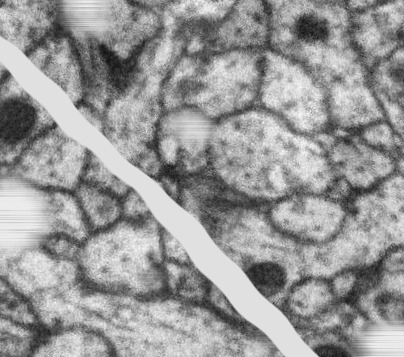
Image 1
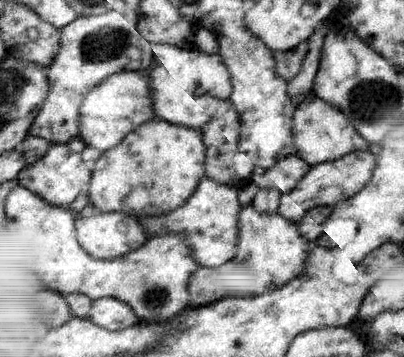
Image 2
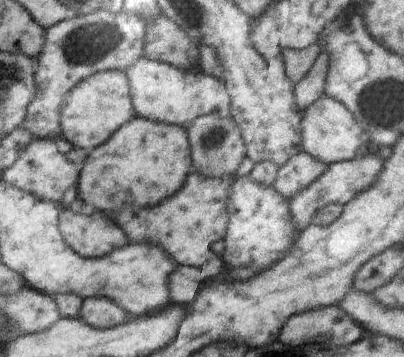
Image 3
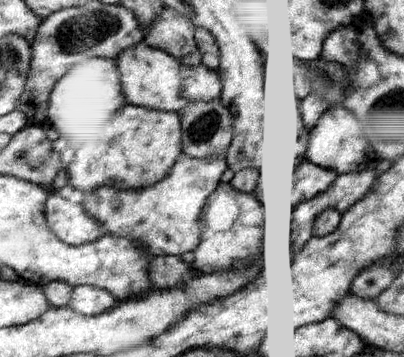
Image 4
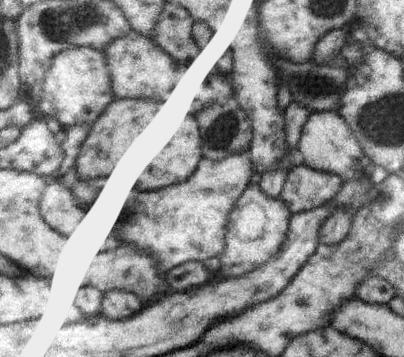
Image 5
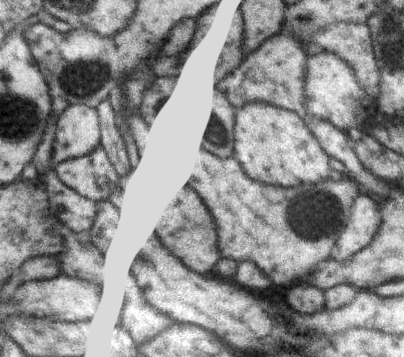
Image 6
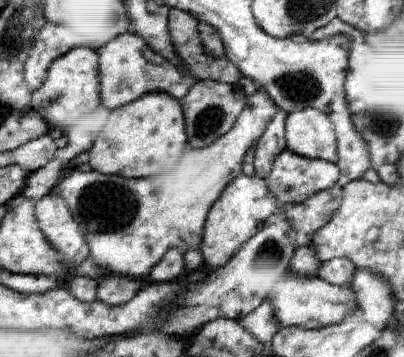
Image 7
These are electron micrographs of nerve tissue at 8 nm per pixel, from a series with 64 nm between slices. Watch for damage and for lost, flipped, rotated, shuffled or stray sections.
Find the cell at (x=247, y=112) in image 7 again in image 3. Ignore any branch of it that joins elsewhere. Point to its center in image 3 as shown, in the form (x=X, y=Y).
(x=188, y=226)

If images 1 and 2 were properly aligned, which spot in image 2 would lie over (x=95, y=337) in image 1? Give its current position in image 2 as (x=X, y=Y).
(x=303, y=334)

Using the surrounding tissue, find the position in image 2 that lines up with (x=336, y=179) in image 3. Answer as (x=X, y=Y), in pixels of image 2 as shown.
(x=323, y=179)

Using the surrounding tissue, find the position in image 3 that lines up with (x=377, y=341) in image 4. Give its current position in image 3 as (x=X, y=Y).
(x=375, y=330)

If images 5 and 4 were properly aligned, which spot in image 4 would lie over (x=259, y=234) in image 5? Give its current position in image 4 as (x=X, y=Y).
(x=229, y=226)

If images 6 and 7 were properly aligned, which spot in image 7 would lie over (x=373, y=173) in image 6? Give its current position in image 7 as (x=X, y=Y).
(x=44, y=168)

